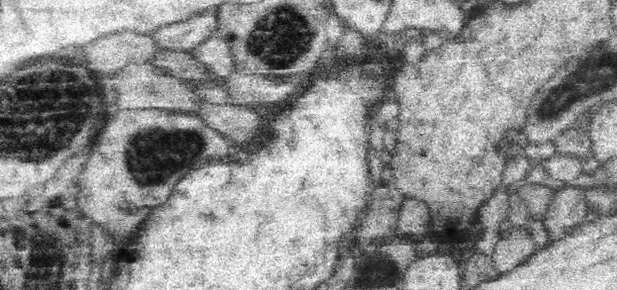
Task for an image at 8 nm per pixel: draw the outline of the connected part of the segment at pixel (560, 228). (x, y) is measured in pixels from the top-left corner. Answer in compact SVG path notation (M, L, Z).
M567 187L556 191L551 204L544 211L546 220L543 224L547 230L550 242L560 240L570 229L574 229L587 219L587 203L585 190Z

